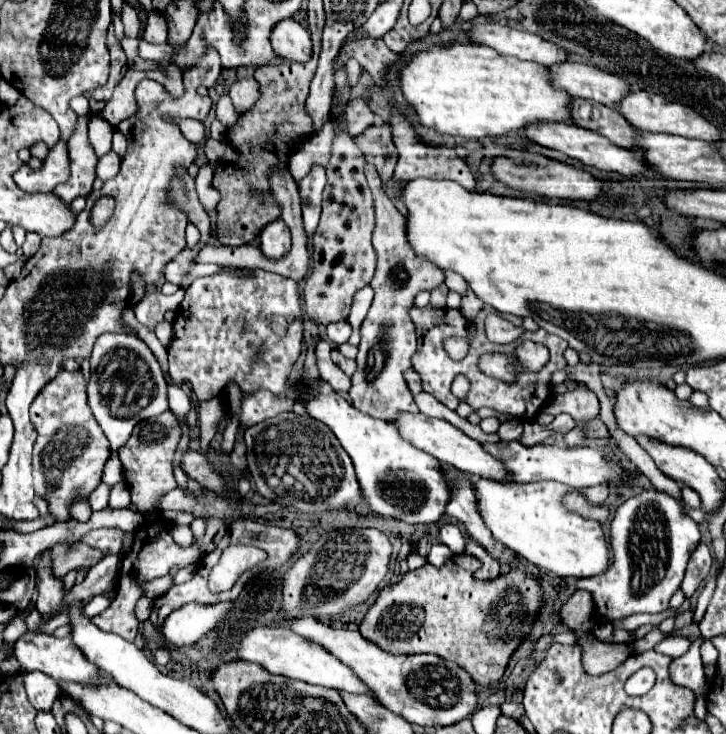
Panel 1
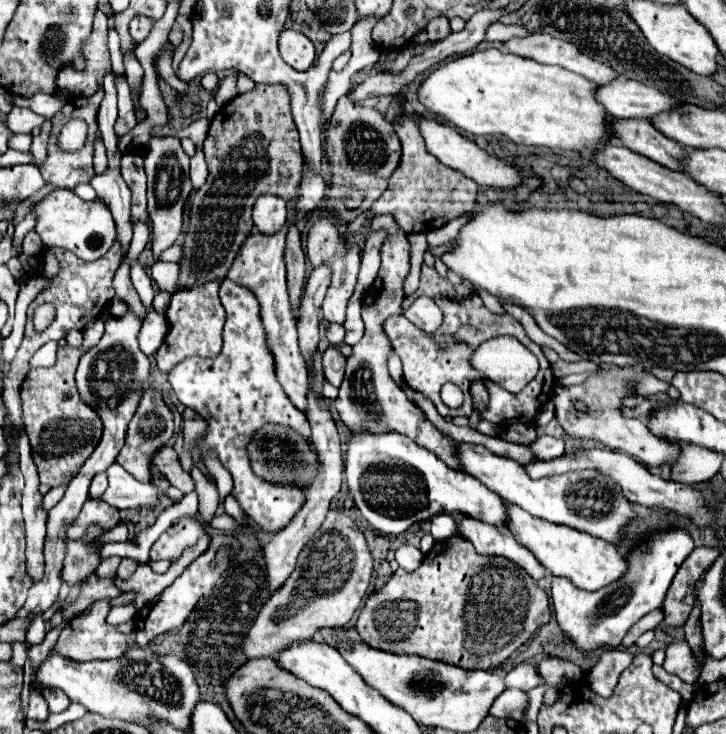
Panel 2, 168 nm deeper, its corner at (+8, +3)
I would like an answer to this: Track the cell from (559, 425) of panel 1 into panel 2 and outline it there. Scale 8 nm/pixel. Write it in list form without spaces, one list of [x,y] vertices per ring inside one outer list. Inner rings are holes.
[[[599,364],[599,368],[601,368],[601,372],[590,375],[579,385],[555,388],[551,402],[555,406],[555,418],[561,424],[561,428],[565,430],[565,434],[569,438],[601,442],[603,446],[607,446],[611,450],[619,450],[619,452],[633,456],[635,460],[639,460],[645,466],[663,466],[663,464],[673,466],[681,456],[681,448],[663,438],[653,436],[647,428],[643,428],[641,420],[627,420],[619,412],[621,400],[625,396],[635,396],[635,394],[647,396],[647,394],[655,394],[655,392],[667,392],[669,384],[655,378],[649,372],[635,370],[629,366],[619,368],[619,366],[610,364]],[[573,400],[585,400],[585,404],[589,404],[589,416],[581,416],[581,412],[577,412],[573,408]]]

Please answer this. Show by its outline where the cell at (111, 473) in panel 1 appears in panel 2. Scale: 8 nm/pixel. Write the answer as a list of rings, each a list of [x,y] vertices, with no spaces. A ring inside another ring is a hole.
[[[117,462],[107,469],[111,484],[103,498],[113,508],[155,508],[159,504],[159,488],[153,482],[139,482]]]

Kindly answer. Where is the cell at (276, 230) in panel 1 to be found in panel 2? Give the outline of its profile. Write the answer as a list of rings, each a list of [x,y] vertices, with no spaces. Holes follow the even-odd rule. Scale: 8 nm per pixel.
[[[261,194],[253,208],[253,222],[261,234],[275,234],[287,222],[285,202],[273,194]]]

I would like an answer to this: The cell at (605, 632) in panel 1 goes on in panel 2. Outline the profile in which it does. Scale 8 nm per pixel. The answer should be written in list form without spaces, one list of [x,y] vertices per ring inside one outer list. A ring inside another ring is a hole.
[[[605,648],[599,656],[599,662],[589,670],[585,682],[601,696],[611,696],[619,674],[633,662],[635,654],[619,648]]]

